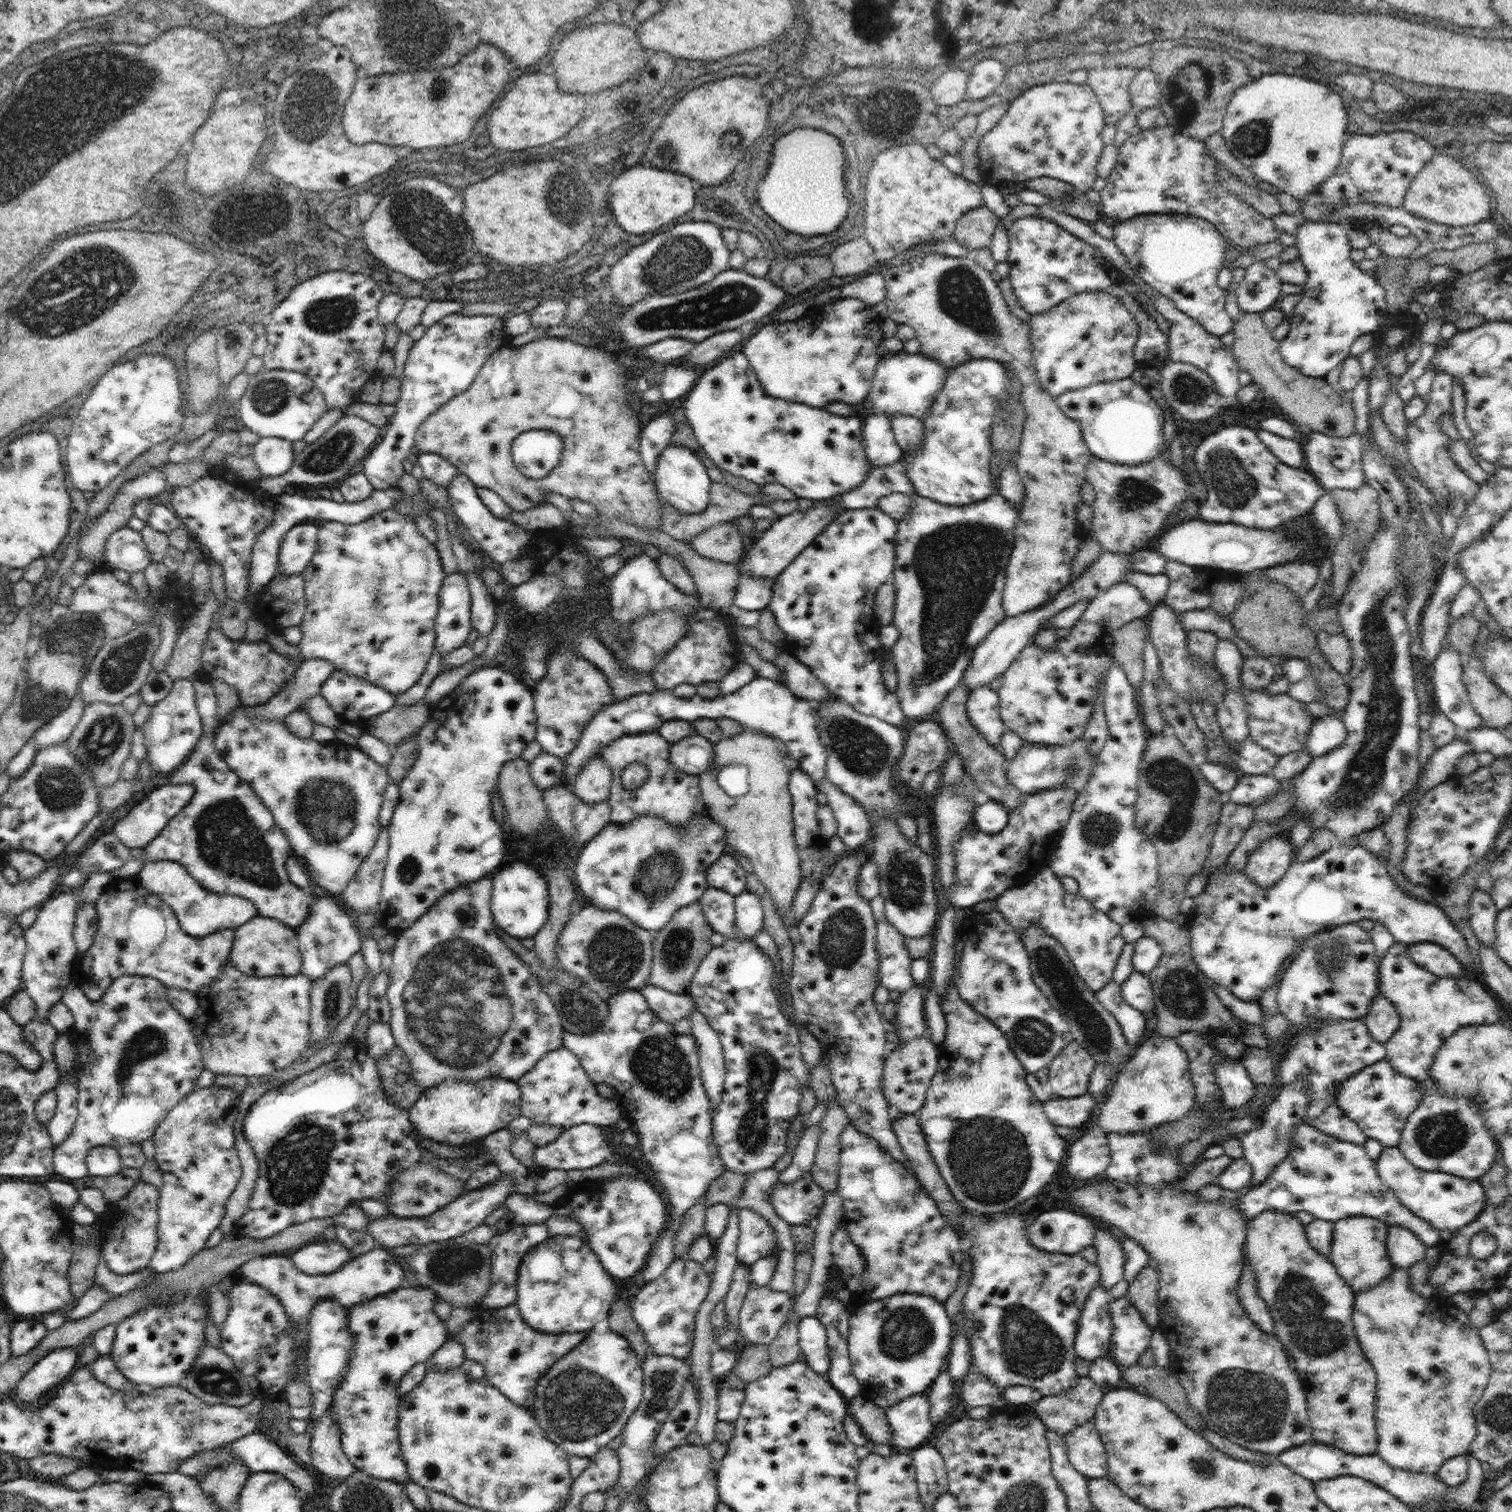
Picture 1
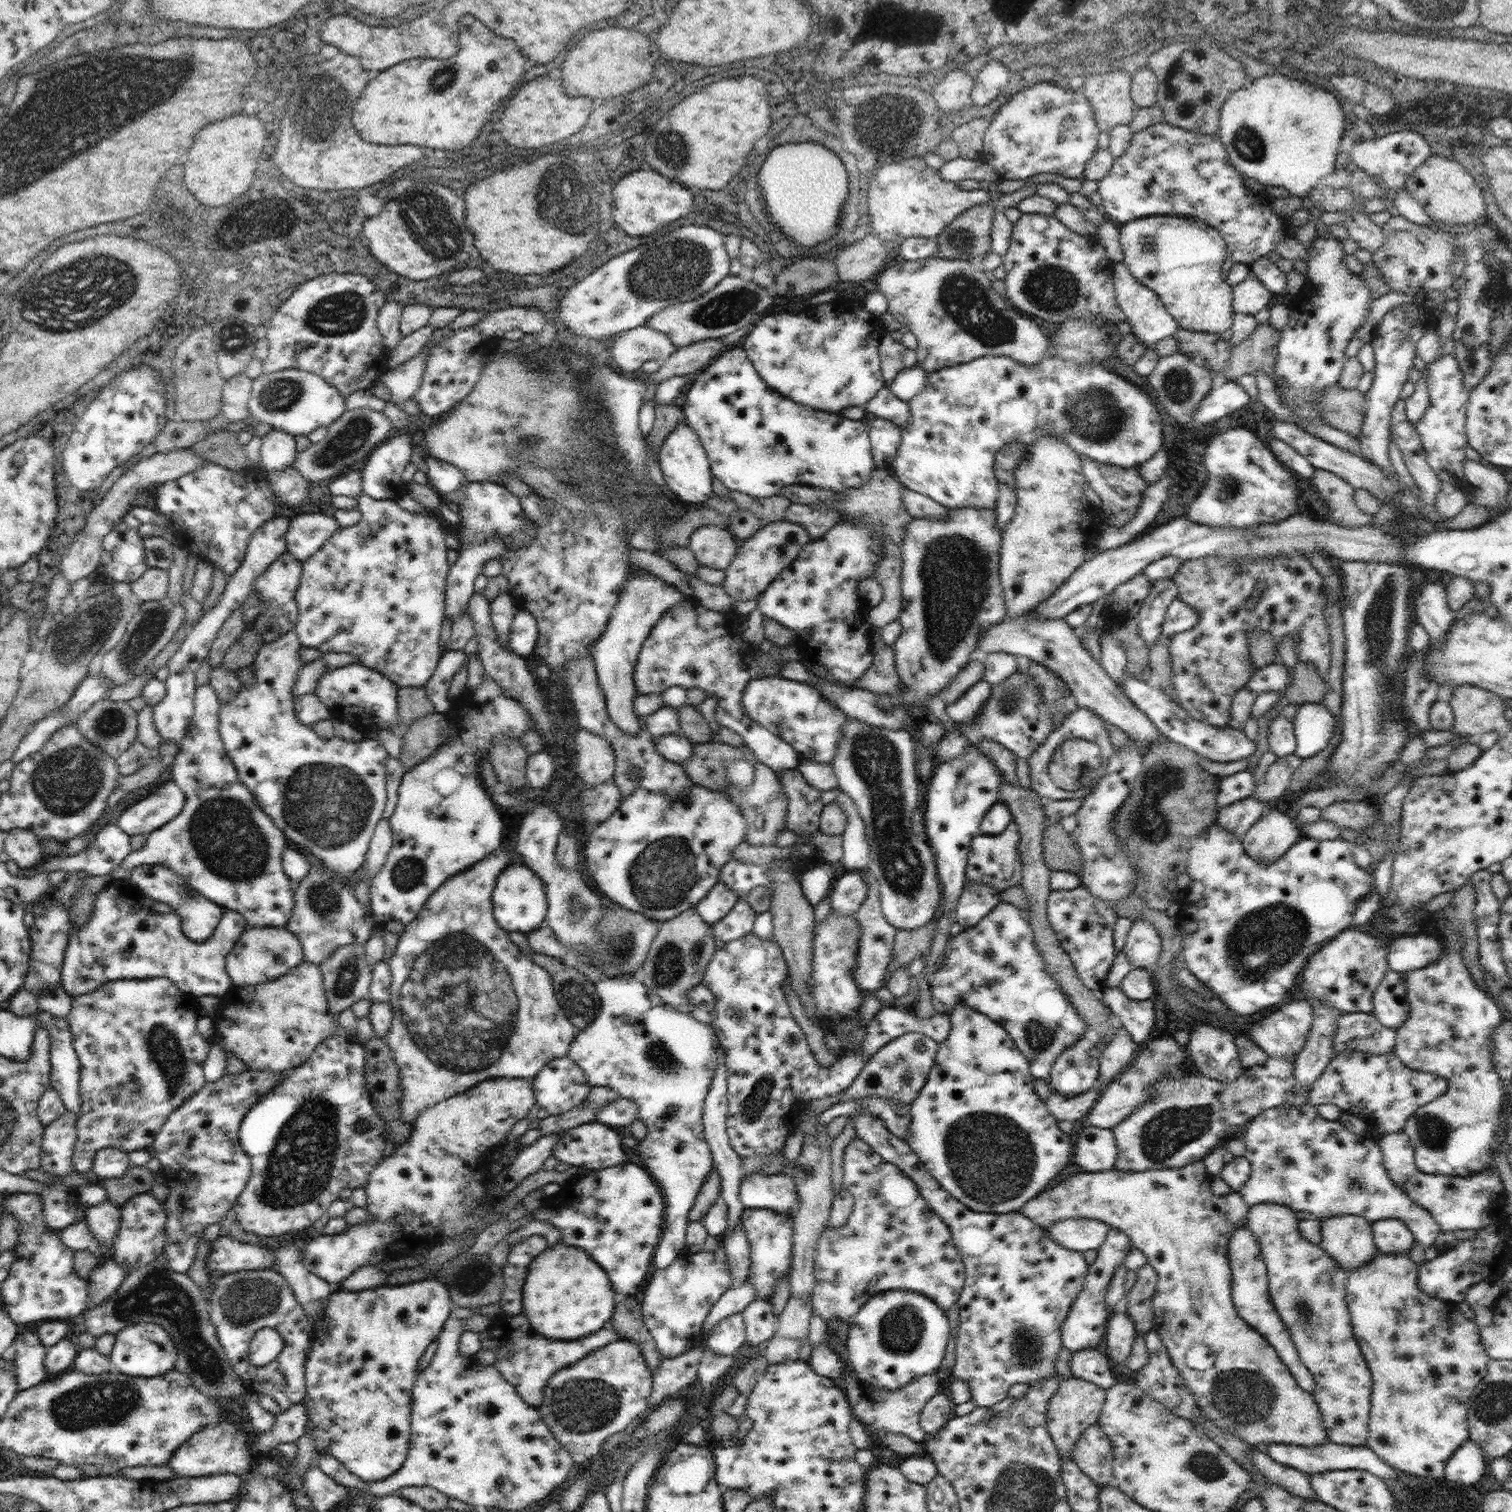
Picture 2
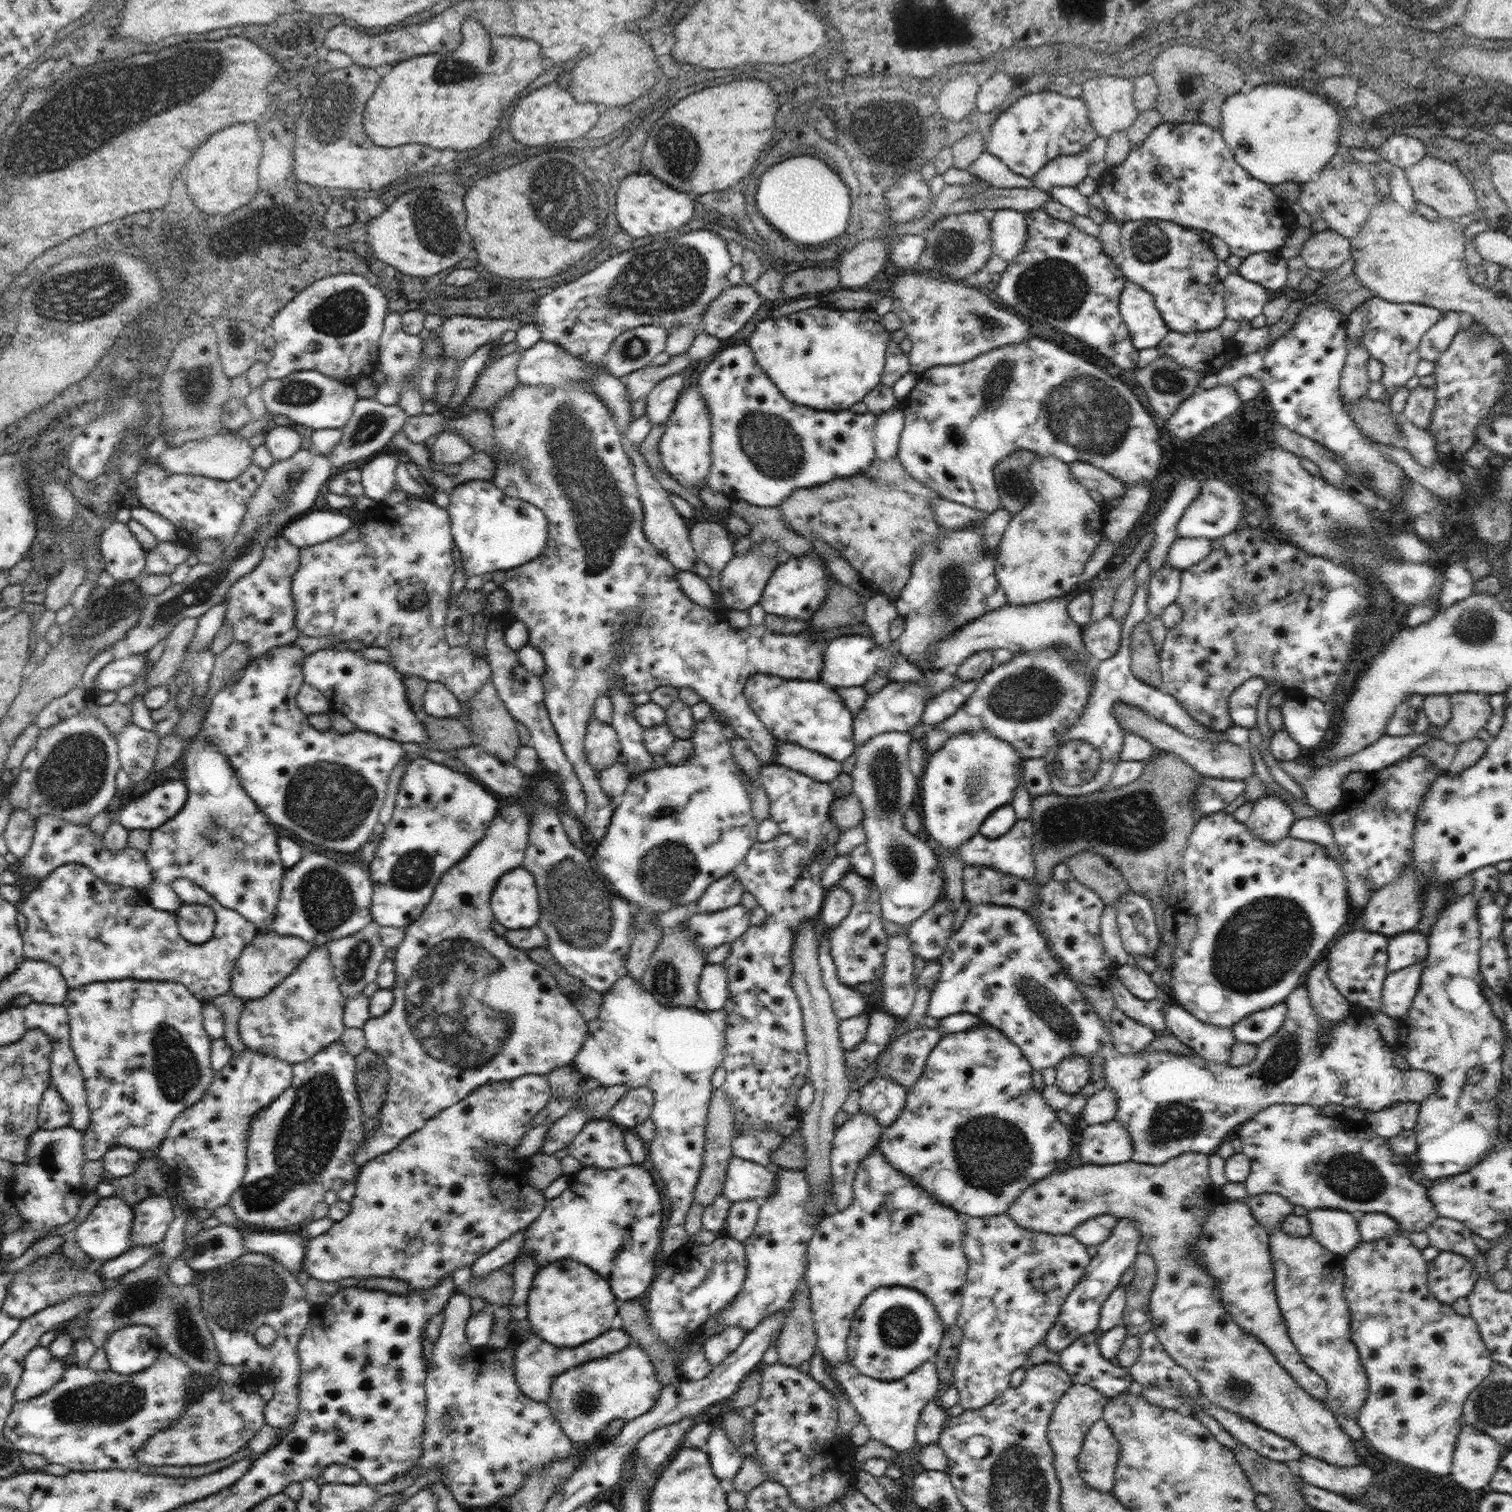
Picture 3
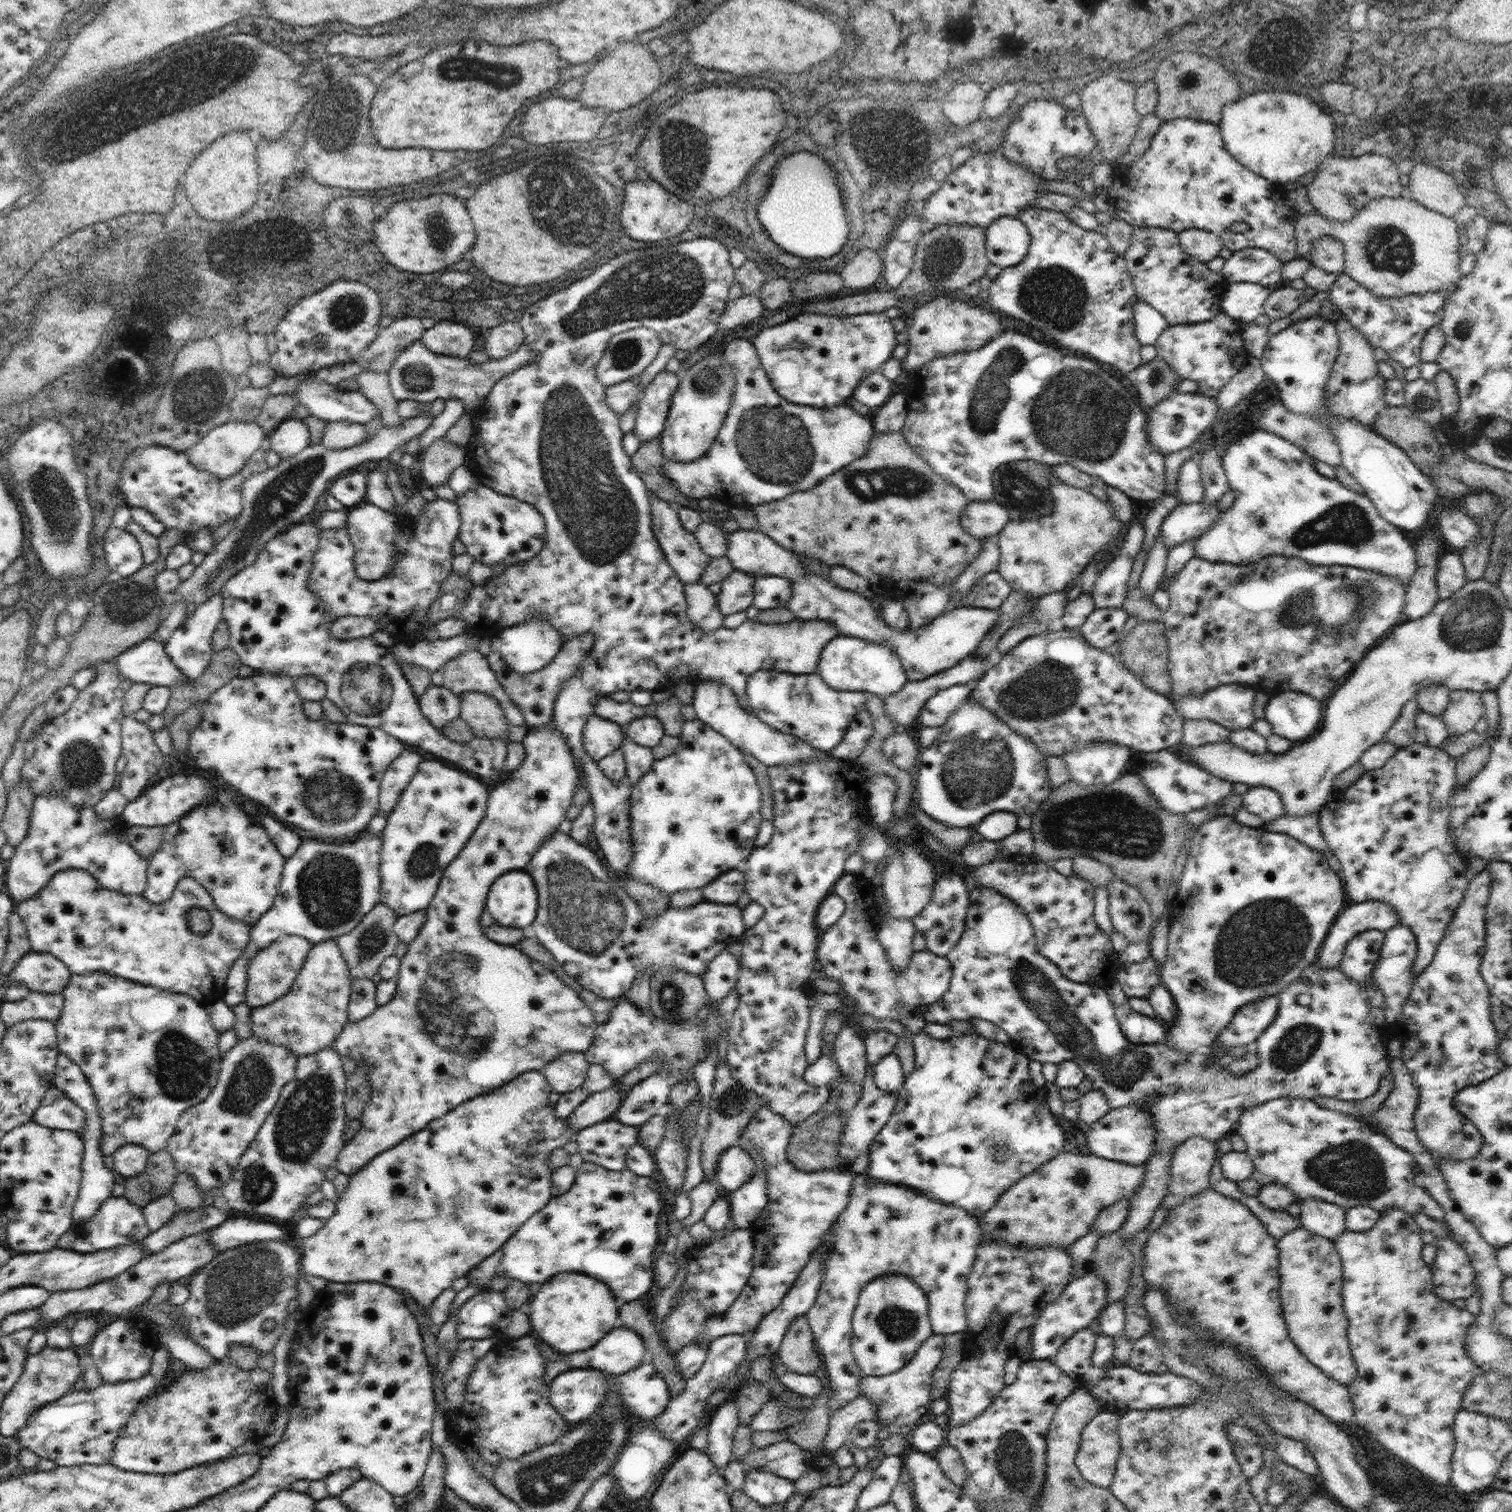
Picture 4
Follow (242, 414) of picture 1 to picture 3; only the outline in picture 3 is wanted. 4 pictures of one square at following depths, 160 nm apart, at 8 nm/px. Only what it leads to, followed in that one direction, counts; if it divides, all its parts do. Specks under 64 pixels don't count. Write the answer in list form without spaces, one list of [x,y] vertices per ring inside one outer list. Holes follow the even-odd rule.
[[[301,370],[290,373],[288,376],[282,378],[269,378],[261,386],[261,397],[264,401],[266,411],[270,415],[284,415],[292,419],[295,425],[304,425],[312,430],[343,428],[352,417],[352,414],[354,414],[354,405],[359,398],[353,384],[347,384],[344,381],[330,378],[317,370]]]

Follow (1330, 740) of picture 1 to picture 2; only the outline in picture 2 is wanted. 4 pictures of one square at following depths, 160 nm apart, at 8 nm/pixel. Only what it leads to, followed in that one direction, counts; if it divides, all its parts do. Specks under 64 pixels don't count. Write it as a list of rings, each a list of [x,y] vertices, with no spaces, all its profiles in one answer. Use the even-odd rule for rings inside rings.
[[[1322,703],[1300,704],[1293,720],[1297,747],[1295,753],[1303,759],[1322,752],[1334,737],[1336,719]]]

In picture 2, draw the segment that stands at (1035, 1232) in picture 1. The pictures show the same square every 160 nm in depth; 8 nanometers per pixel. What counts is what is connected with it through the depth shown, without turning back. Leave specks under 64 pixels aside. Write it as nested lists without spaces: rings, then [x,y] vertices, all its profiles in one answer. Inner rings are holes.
[[[1070,1218],[1056,1221],[1045,1229],[1058,1244],[1082,1253],[1085,1250],[1097,1250],[1111,1226],[1095,1219]]]

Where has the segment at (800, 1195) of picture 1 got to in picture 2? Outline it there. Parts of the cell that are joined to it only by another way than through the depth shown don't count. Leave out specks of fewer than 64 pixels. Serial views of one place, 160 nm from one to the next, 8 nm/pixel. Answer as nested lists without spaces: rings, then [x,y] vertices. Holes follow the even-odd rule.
[[[790,1173],[746,1174],[741,1180],[740,1198],[742,1205],[752,1209],[771,1209],[782,1215],[790,1215],[798,1191]]]

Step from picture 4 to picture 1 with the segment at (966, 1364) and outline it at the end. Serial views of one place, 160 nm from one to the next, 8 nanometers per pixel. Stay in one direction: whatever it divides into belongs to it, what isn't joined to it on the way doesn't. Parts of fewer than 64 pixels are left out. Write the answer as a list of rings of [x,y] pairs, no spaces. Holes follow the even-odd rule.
[[[867,845],[866,848],[848,853],[843,859],[836,861],[830,876],[822,880],[806,916],[796,924],[792,939],[794,958],[789,991],[795,1016],[821,1046],[823,1062],[830,1071],[839,1106],[842,1106],[856,1130],[870,1136],[882,1150],[886,1150],[886,1154],[901,1162],[915,1176],[913,1166],[904,1155],[892,1130],[891,1111],[882,1093],[882,1068],[891,1045],[887,1042],[884,1018],[874,1000],[874,993],[879,985],[877,922],[871,904],[859,895],[857,885],[860,869],[869,860],[869,855]],[[968,1210],[960,1211],[960,1238],[970,1236],[972,1280],[962,1300],[962,1313],[954,1324],[966,1327],[971,1338],[971,1365],[976,1373],[985,1374],[1003,1390],[1010,1385],[1031,1386],[1042,1396],[1054,1396],[1077,1384],[1075,1338],[1079,1318],[1091,1290],[1100,1282],[1097,1263],[1088,1262],[1081,1253],[1046,1252],[1036,1248],[1027,1237],[1022,1213],[1010,1212],[994,1218],[974,1220]]]

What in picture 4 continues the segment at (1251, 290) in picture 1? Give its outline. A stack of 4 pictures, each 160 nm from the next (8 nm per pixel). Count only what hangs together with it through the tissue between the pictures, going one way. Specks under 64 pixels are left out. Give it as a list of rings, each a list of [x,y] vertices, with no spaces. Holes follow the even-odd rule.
[[[1228,282],[1220,296],[1221,312],[1243,325],[1252,323],[1263,313],[1263,304],[1271,291],[1272,288],[1254,282]]]

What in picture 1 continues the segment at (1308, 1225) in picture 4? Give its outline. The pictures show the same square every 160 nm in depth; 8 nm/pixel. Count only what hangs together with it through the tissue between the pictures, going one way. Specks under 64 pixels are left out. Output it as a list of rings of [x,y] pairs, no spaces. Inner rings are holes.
[[[1364,1216],[1349,1217],[1334,1222],[1333,1229],[1333,1241],[1328,1258],[1355,1293],[1370,1290],[1391,1274],[1395,1266],[1387,1251],[1389,1226],[1386,1223]]]

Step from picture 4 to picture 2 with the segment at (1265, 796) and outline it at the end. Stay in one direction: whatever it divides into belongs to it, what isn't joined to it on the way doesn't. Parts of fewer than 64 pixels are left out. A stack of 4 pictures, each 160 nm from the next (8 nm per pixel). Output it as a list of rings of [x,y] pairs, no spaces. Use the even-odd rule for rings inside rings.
[[[1273,807],[1247,830],[1241,841],[1246,854],[1262,864],[1270,864],[1282,858],[1301,837],[1293,816]]]

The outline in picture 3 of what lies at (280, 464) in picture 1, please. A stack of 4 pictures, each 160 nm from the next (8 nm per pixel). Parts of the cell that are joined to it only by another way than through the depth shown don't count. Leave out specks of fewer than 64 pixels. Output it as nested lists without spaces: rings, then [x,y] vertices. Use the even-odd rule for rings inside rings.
[[[271,426],[265,434],[265,445],[274,461],[282,461],[294,456],[301,449],[302,435],[294,426]]]

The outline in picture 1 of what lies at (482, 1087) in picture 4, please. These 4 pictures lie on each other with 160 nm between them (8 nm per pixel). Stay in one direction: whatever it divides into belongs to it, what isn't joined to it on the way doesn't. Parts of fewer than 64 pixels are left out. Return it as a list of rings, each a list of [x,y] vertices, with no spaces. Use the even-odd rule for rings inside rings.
[[[478,879],[476,882],[459,886],[456,890],[444,894],[434,906],[431,906],[418,920],[407,928],[396,933],[395,945],[391,949],[392,965],[388,970],[389,985],[387,999],[391,1004],[391,1019],[389,1022],[395,1044],[399,1046],[409,1058],[412,1068],[412,1078],[422,1086],[423,1090],[438,1087],[444,1083],[448,1085],[459,1082],[476,1082],[484,1078],[502,1078],[518,1081],[524,1074],[534,1069],[534,1065],[550,1051],[563,1046],[562,1023],[558,1011],[548,993],[542,988],[541,982],[529,966],[501,939],[494,931],[494,919],[491,913],[492,879]]]

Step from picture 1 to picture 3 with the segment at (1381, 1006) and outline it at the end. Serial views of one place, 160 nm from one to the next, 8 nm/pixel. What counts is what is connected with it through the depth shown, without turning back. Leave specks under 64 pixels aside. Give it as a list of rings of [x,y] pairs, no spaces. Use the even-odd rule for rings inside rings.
[[[1425,960],[1387,973],[1382,989],[1382,1007],[1388,1016],[1400,1020],[1409,1011],[1418,992]]]

